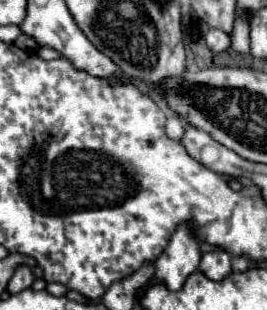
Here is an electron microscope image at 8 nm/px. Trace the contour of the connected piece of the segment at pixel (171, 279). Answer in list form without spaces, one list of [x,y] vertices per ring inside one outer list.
[[[181,224],[173,238],[169,240],[165,252],[155,262],[155,278],[167,288],[167,290],[181,290],[185,280],[197,272],[201,260],[201,252],[197,246],[197,238],[193,232]]]

